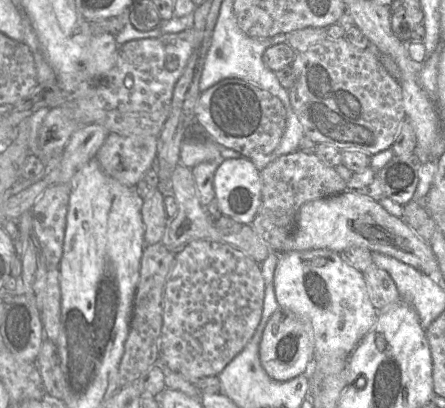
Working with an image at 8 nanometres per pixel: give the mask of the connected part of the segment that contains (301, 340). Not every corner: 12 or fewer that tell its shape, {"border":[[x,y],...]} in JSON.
{"border":[[279,307],[259,348],[267,375],[287,381],[310,370],[309,321]]}

